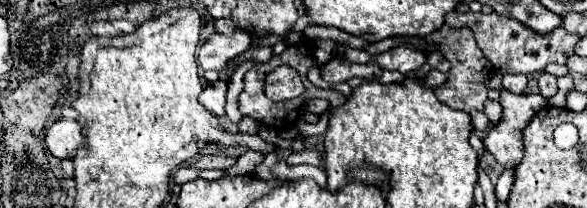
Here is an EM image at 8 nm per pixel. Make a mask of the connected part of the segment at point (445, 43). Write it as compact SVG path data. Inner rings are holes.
M438 29L430 35L424 37L430 45L438 45L438 51L450 61L452 69L448 71L448 81L436 89L436 97L454 107L454 109L460 109L460 111L466 111L472 115L472 125L476 131L484 131L490 121L488 117L484 115L484 101L486 101L486 77L492 75L492 65L490 61L486 61L486 57L482 57L482 51L478 49L476 41L474 41L474 35L468 31L468 29Z

